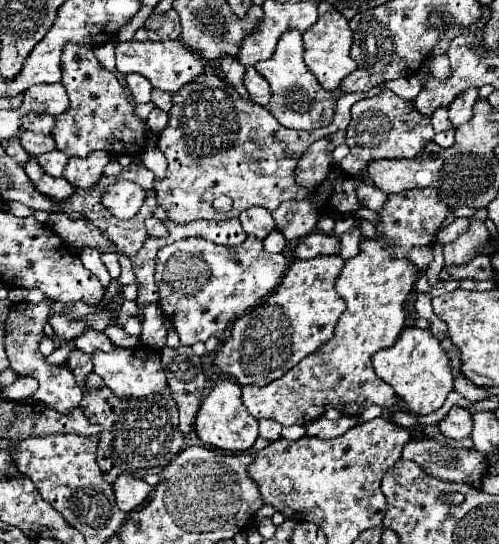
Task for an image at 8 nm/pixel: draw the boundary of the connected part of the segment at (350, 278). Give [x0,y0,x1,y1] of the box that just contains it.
[243,187,449,427]

